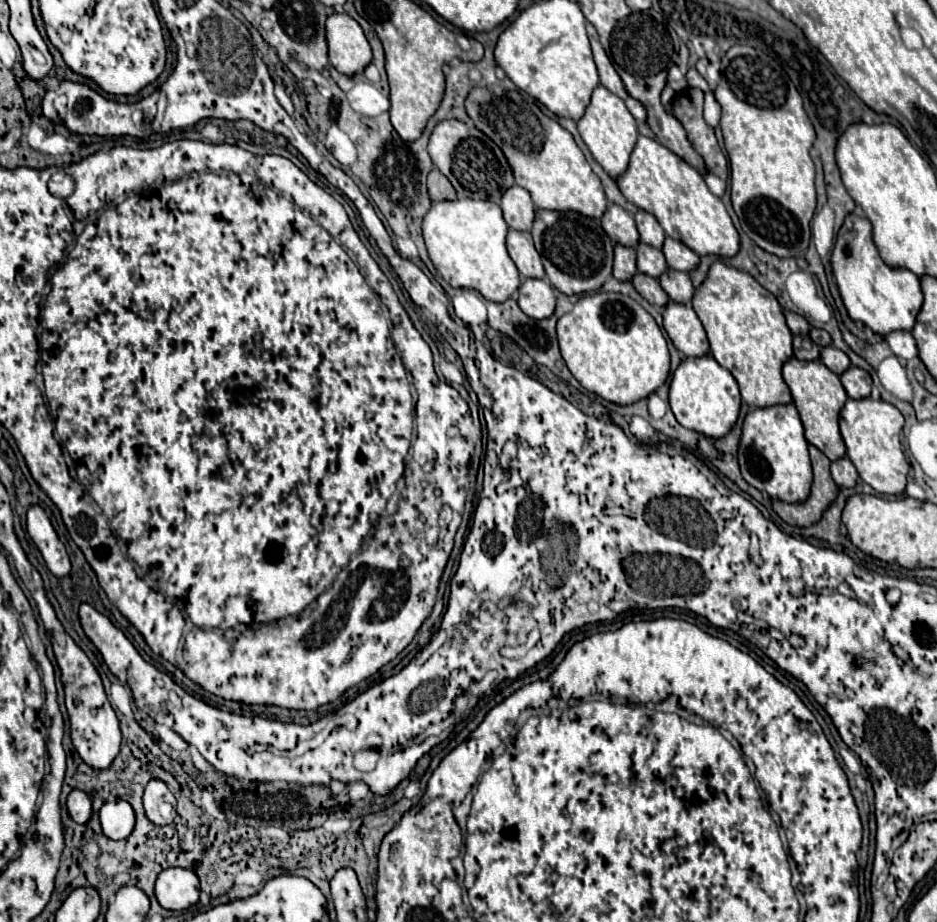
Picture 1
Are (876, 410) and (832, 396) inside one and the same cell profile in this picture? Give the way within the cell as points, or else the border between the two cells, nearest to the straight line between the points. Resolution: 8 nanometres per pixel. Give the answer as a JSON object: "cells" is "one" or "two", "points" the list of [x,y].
{"cells":"two","points":[[847,456],[847,446],[840,432],[839,419],[848,398]]}

